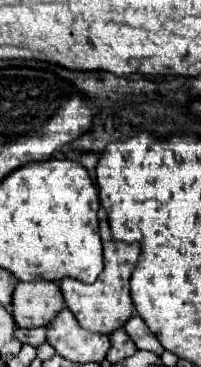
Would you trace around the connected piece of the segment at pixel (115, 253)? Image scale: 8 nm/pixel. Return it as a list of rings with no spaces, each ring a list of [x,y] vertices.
[[[107,221],[99,223],[99,231],[101,231],[101,239],[105,241],[105,269],[103,269],[103,273],[91,285],[65,277],[61,281],[61,293],[65,297],[65,305],[73,311],[73,315],[77,317],[81,327],[89,329],[91,333],[111,335],[113,331],[121,329],[133,313],[133,303],[131,303],[131,295],[129,295],[129,279],[131,279],[131,273],[139,261],[141,245],[113,239]]]

